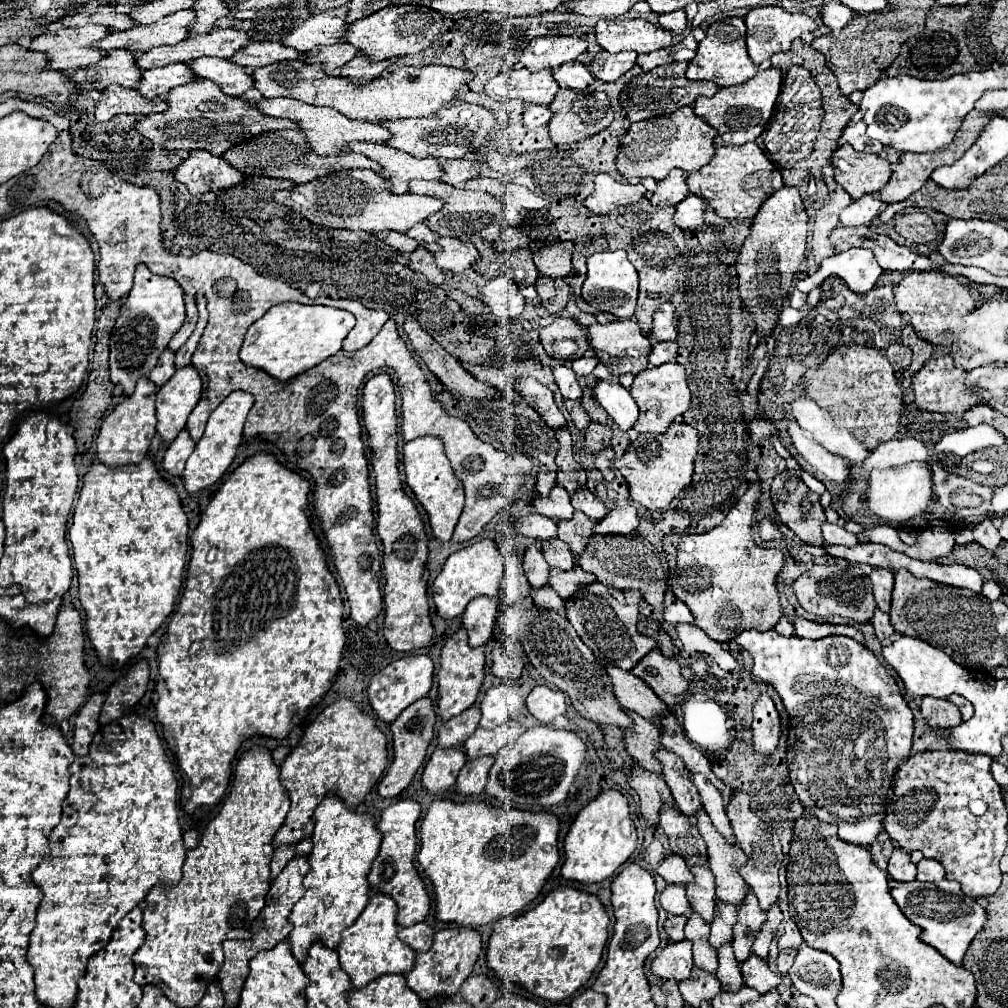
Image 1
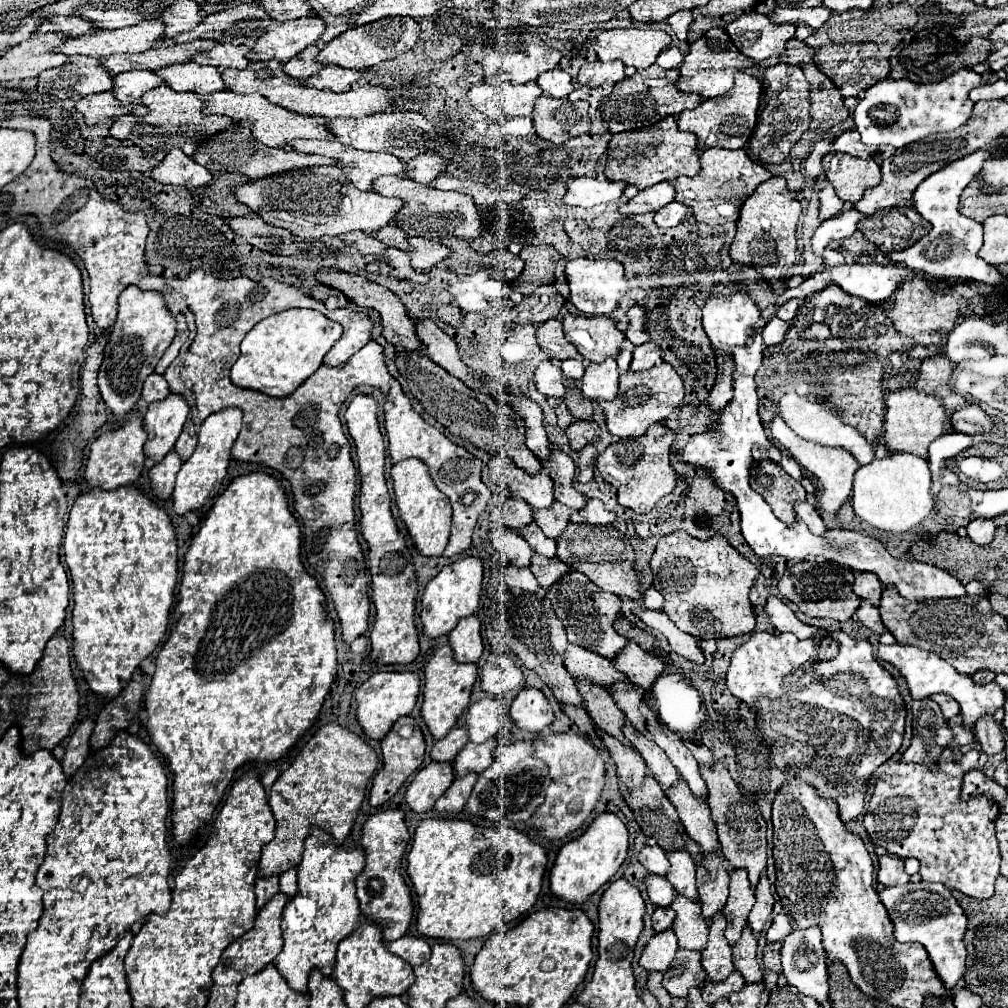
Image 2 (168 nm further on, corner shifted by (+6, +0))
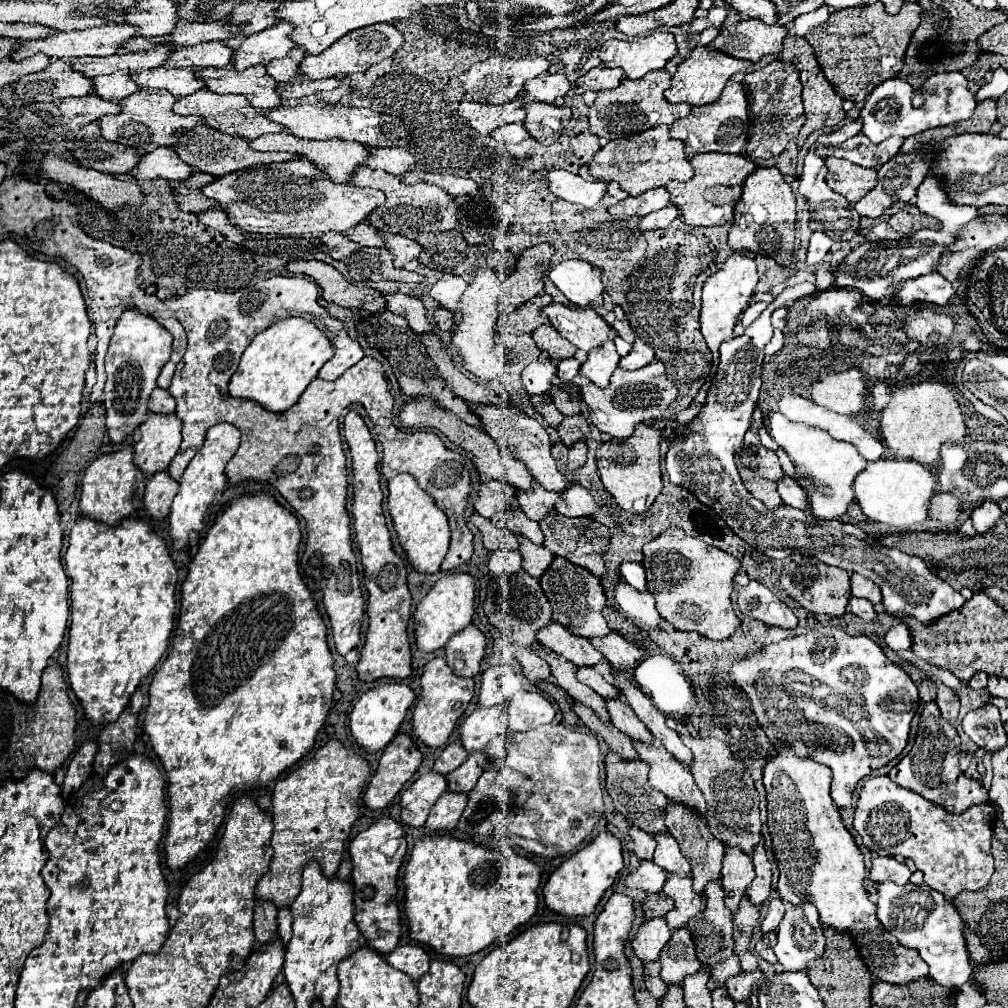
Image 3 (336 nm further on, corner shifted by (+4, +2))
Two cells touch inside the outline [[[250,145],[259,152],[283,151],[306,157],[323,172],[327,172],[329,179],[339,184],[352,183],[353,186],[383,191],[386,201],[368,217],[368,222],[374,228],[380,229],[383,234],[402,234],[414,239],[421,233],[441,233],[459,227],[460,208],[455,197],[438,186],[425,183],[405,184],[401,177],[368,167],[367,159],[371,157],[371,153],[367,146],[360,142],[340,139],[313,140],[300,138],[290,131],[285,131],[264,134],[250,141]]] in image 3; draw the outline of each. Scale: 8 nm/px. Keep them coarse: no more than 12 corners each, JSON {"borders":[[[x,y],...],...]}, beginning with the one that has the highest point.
{"borders":[[[290,131],[250,141],[259,152],[306,157],[339,184],[371,157],[367,146],[300,138]],[[367,165],[353,186],[384,192],[368,222],[414,239],[459,227],[459,204],[438,186],[405,184]]]}

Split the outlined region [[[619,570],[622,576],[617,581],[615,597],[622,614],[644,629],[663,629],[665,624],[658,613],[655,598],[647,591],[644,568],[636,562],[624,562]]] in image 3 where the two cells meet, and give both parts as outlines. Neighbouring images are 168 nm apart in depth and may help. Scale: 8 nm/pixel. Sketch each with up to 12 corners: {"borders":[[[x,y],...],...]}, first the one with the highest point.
{"borders":[[[624,562],[619,570],[637,592],[648,590],[646,572],[636,562]],[[617,581],[625,617],[642,628],[663,629],[655,598]]]}

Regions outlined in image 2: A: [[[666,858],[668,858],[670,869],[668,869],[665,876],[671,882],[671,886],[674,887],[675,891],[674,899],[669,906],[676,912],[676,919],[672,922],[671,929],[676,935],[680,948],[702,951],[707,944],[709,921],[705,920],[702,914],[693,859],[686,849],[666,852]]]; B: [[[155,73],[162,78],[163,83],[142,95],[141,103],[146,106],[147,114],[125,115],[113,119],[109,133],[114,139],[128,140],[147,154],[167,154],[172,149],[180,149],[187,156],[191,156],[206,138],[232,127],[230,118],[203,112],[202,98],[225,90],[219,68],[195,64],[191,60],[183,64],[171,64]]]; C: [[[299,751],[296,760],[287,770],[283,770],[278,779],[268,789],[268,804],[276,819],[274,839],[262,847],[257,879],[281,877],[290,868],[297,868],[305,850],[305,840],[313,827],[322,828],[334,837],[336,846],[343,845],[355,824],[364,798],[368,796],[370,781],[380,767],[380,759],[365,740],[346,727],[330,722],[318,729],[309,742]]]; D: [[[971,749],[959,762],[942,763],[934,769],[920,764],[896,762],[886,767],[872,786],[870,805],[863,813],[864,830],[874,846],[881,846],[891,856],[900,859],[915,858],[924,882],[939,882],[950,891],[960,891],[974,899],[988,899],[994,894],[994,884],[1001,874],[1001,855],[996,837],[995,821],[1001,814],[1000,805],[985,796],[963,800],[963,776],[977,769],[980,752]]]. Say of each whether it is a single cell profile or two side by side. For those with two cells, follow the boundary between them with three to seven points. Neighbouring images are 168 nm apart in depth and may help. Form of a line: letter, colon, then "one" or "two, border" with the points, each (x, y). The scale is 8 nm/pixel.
A: two, border (675, 893), (681, 893), (698, 901)
B: two, border (163, 83), (175, 91), (194, 91), (201, 98)
C: one
D: one

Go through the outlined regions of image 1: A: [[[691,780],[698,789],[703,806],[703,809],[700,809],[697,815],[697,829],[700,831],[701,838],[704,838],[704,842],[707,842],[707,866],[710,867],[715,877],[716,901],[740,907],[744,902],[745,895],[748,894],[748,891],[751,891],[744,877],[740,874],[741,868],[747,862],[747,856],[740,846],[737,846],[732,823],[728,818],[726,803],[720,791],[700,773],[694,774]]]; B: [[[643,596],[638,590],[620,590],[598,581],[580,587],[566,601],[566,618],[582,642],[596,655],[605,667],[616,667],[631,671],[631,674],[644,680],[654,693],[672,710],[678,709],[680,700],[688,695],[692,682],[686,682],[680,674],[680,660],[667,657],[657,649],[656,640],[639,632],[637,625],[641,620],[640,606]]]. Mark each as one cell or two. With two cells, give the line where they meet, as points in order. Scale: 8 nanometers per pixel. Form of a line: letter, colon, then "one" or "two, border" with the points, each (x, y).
A: two, border (704, 809), (715, 829), (729, 843), (736, 845)
B: two, border (656, 649), (652, 649), (630, 670)

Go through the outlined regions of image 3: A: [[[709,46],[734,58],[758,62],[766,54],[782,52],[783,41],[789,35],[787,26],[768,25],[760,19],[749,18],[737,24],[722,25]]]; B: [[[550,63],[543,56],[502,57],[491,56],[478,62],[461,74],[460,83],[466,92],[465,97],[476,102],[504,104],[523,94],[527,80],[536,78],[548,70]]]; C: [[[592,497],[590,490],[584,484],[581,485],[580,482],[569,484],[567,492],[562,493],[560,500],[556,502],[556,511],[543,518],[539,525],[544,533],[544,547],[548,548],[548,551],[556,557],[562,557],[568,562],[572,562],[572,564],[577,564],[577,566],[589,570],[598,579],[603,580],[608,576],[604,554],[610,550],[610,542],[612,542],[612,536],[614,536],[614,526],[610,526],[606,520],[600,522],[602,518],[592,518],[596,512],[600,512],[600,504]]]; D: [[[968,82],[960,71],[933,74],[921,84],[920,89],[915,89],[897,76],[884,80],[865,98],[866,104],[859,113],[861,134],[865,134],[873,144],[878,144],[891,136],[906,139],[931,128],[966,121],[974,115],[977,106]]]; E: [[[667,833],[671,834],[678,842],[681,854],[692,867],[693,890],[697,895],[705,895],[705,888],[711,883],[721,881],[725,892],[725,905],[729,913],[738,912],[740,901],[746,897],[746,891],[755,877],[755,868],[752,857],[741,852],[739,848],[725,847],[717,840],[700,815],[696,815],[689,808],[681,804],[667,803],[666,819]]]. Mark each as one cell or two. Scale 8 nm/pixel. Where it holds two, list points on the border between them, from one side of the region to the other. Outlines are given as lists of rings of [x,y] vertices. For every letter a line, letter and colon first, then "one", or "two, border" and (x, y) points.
A: one
B: one
C: two, border (556, 512), (570, 517), (591, 517)
D: one
E: two, border (725, 847), (721, 859), (721, 880)

